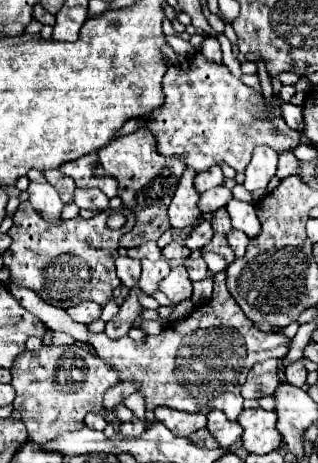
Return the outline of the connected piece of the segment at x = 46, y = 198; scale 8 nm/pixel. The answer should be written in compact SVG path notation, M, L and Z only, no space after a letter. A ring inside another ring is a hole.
M30 181L30 185L28 185L28 201L38 211L38 215L42 215L46 221L50 221L50 223L60 221L60 211L64 207L64 203L60 201L58 191L54 187L50 187L48 183Z

